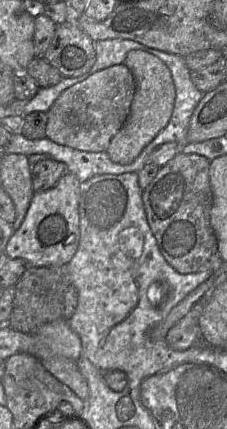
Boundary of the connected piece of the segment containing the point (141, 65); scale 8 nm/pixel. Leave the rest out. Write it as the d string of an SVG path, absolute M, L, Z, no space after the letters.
M131 50L127 53L124 64L134 77L135 95L124 126L113 137L106 150L109 158L120 165L132 163L167 126L175 103L175 86L171 72L158 57L142 50Z

